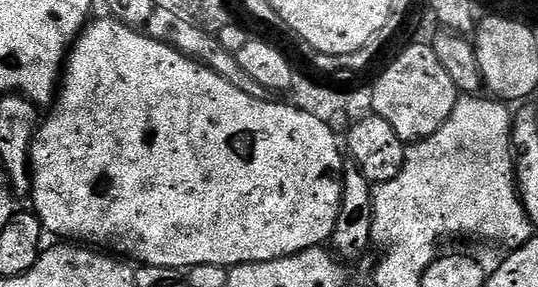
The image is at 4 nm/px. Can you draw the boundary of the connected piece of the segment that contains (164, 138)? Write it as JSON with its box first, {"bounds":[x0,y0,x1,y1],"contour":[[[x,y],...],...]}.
{"bounds":[30,16,346,271],"contour":[[[103,16],[97,20],[89,21],[88,25],[81,30],[80,35],[72,43],[66,61],[63,63],[64,79],[60,82],[60,95],[56,98],[56,103],[52,106],[49,114],[43,115],[42,121],[36,127],[36,136],[32,140],[32,151],[30,152],[30,165],[32,167],[32,193],[30,195],[31,209],[35,215],[40,218],[43,229],[50,235],[57,234],[57,239],[71,240],[76,244],[87,244],[92,248],[99,248],[104,252],[111,252],[116,256],[123,256],[125,259],[131,260],[136,264],[145,266],[165,266],[166,268],[174,268],[175,270],[187,271],[194,266],[202,264],[218,264],[219,266],[233,267],[238,264],[254,264],[262,260],[278,260],[286,256],[294,256],[298,252],[306,252],[315,246],[324,246],[331,239],[334,232],[334,224],[338,220],[338,212],[342,204],[342,175],[346,165],[345,155],[342,153],[342,146],[336,143],[336,134],[331,129],[329,123],[318,120],[315,116],[310,116],[308,112],[299,111],[298,108],[292,106],[287,101],[283,102],[264,102],[263,97],[255,98],[254,96],[246,96],[246,92],[238,92],[238,88],[234,88],[234,84],[230,84],[222,76],[218,76],[209,69],[208,66],[201,66],[199,62],[179,54],[172,46],[167,46],[154,40],[147,38],[144,34],[132,30],[129,26],[122,22],[117,22],[111,16]]]}

